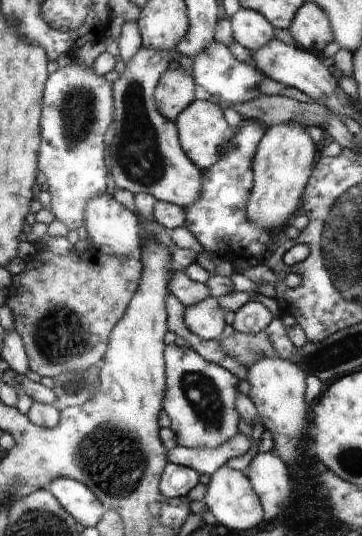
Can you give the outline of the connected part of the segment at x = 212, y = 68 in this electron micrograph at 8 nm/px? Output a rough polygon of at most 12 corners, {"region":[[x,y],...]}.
{"region":[[220,41],[193,58],[195,84],[216,102],[261,96],[265,76]]}

